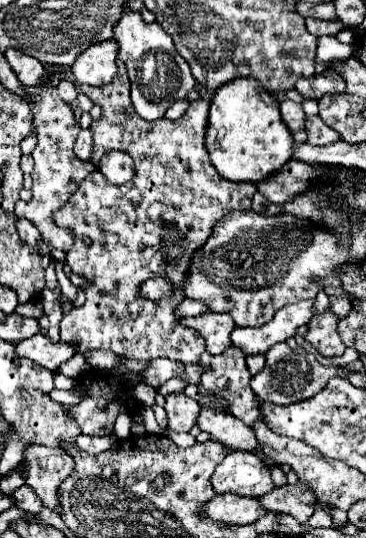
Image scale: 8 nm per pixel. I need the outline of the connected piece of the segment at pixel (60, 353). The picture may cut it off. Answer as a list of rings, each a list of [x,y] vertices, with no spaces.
[[[45,333],[33,335],[31,339],[23,339],[17,343],[17,355],[19,357],[27,357],[33,363],[49,369],[53,375],[57,375],[55,371],[59,369],[61,363],[65,363],[69,357],[73,357],[79,347],[77,343],[51,343],[51,339]]]

